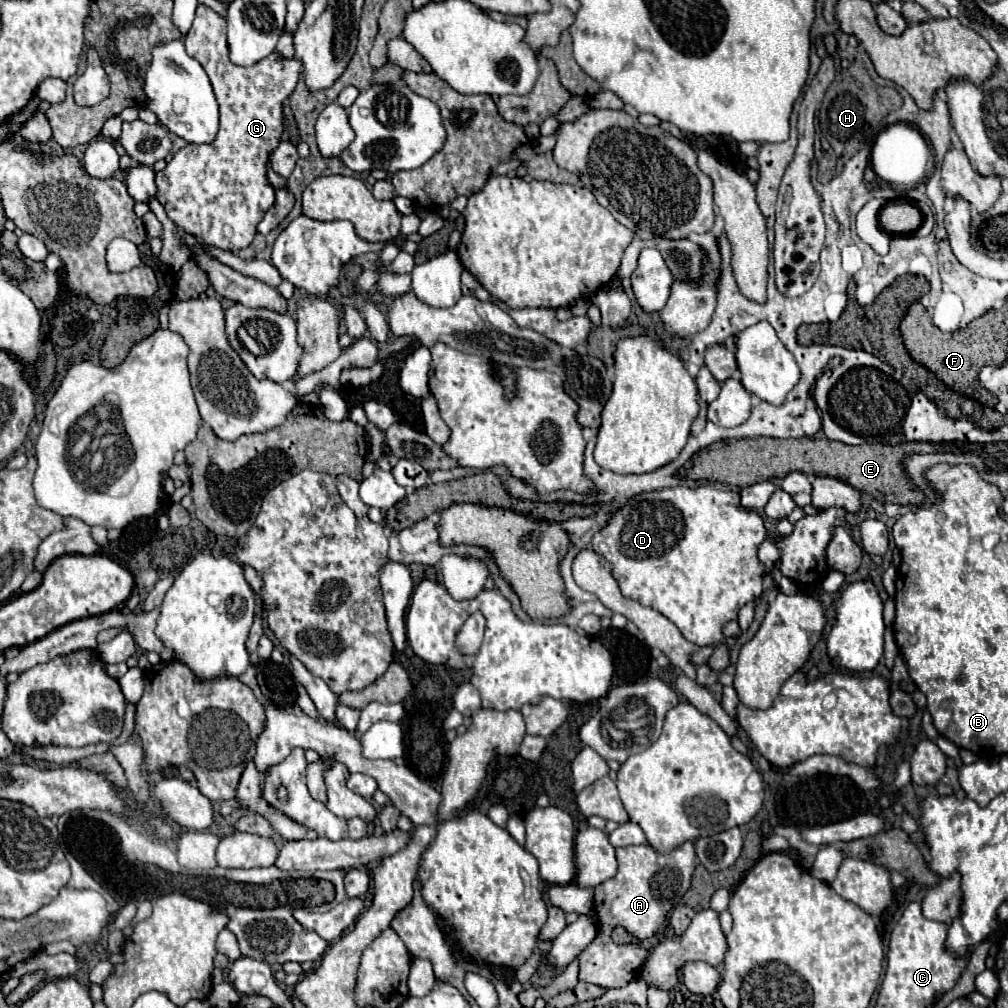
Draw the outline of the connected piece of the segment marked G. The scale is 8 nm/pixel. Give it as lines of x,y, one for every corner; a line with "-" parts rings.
208,6
196,8
192,28
184,38
186,52
206,70
220,104
220,130
212,144
188,144
168,162
172,182
172,222
186,234
222,250
246,248
256,226
274,204
274,188
266,178
266,162
282,134
282,102
300,78
300,62
280,62
276,54
252,68
228,62
226,20

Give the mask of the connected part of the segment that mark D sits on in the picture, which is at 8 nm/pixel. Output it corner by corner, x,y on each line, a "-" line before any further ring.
710,484
704,486
696,486
696,488
688,488
688,486
674,486
674,488
662,488
662,490
654,490
654,492
642,492
636,494
626,506
618,508
608,524
598,530
592,536
592,550
596,550
600,556
604,556
610,564
612,564
612,574
620,584
620,590
626,598
632,598
636,602
640,602
642,606
654,608
656,612
660,612
662,616
666,616
670,622
674,622
678,626
678,630
682,632
682,636
698,646
708,646
708,644
718,644
724,640
722,636
722,628
726,622
730,620
738,620
738,612
744,604
748,604
752,598
756,598
756,594
762,594
762,578
764,578
764,564
758,560
756,552
758,546
766,540
766,528
762,518
758,516
758,512
754,510
746,510
740,506
740,494
738,492
730,492
730,490
718,490

